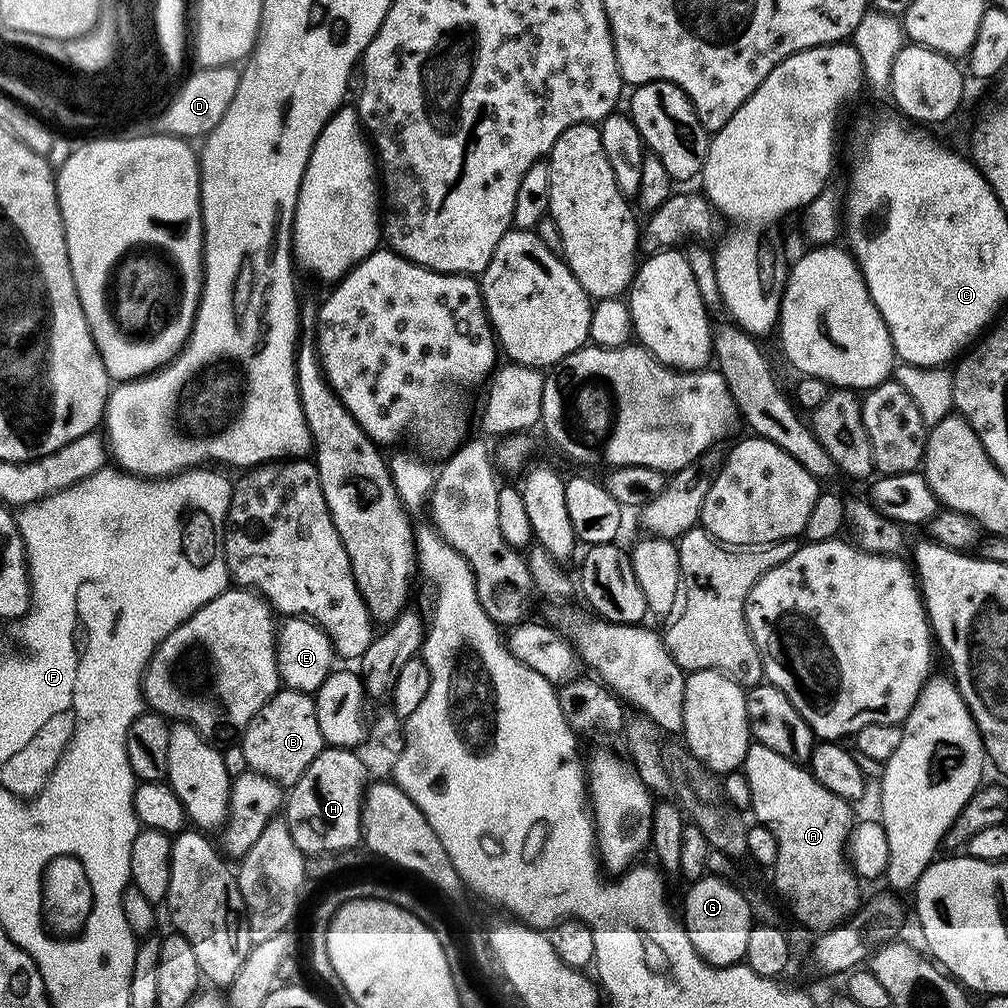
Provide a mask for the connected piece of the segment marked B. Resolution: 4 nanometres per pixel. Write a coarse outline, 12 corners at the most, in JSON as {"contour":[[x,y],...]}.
{"contour":[[281,687],[238,743],[251,771],[294,785],[326,747],[315,699]]}

